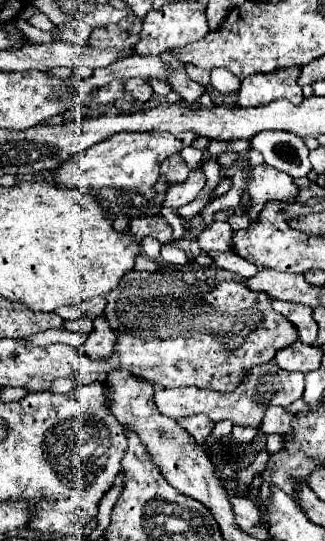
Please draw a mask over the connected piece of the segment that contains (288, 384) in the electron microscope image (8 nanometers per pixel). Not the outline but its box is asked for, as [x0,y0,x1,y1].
[153,361,305,429]

